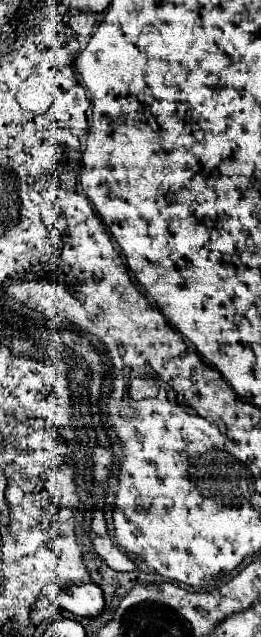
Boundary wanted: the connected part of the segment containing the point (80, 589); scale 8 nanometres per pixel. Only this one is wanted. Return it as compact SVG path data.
M72 585L60 590L56 599L61 609L66 609L78 617L96 617L104 609L104 597L98 585Z

